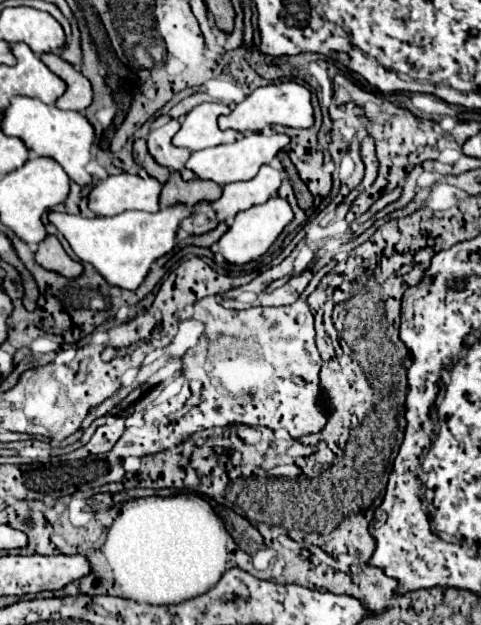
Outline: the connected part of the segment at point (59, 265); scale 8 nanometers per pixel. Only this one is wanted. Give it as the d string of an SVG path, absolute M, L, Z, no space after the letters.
M48 236L44 242L40 242L38 252L36 252L36 262L40 266L44 266L46 270L58 272L58 274L62 274L66 278L78 278L84 272L82 264L72 260L64 252L64 248L60 246L56 236Z

